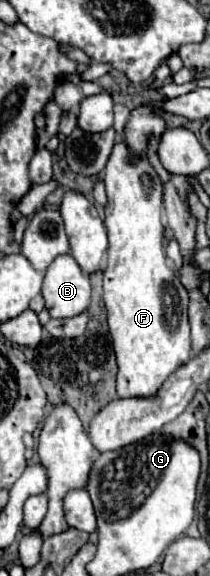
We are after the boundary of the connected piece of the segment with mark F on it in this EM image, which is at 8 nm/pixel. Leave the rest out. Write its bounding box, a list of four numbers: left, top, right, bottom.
[103,141,191,397]

